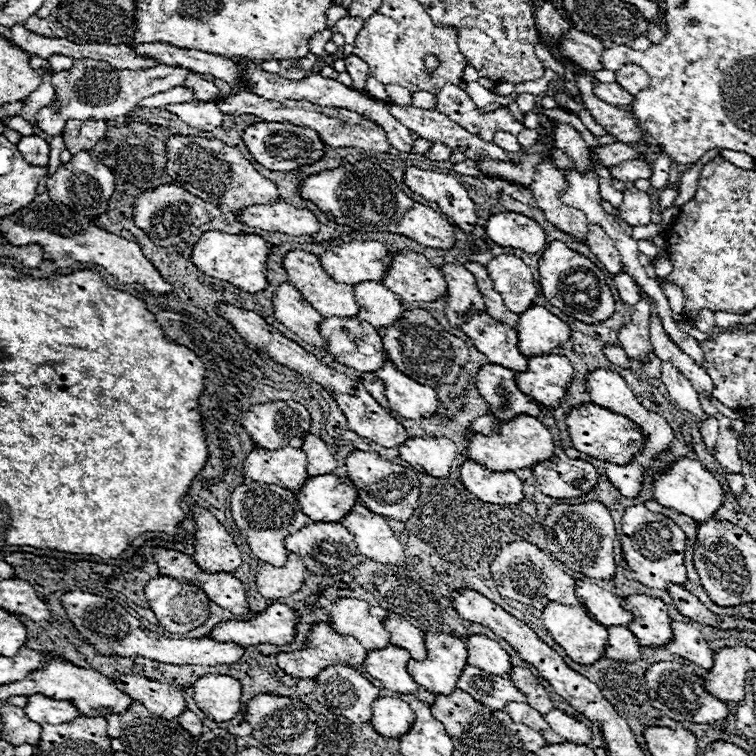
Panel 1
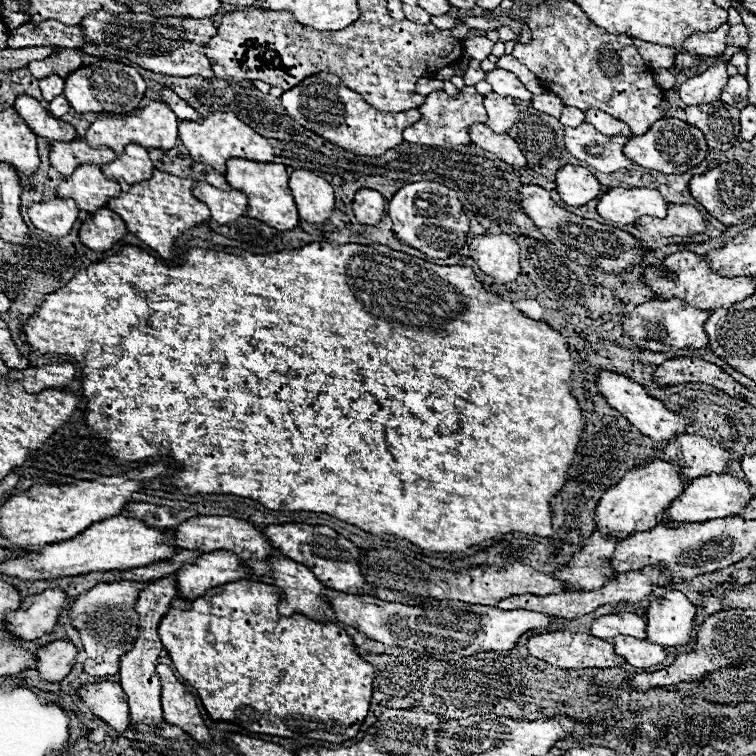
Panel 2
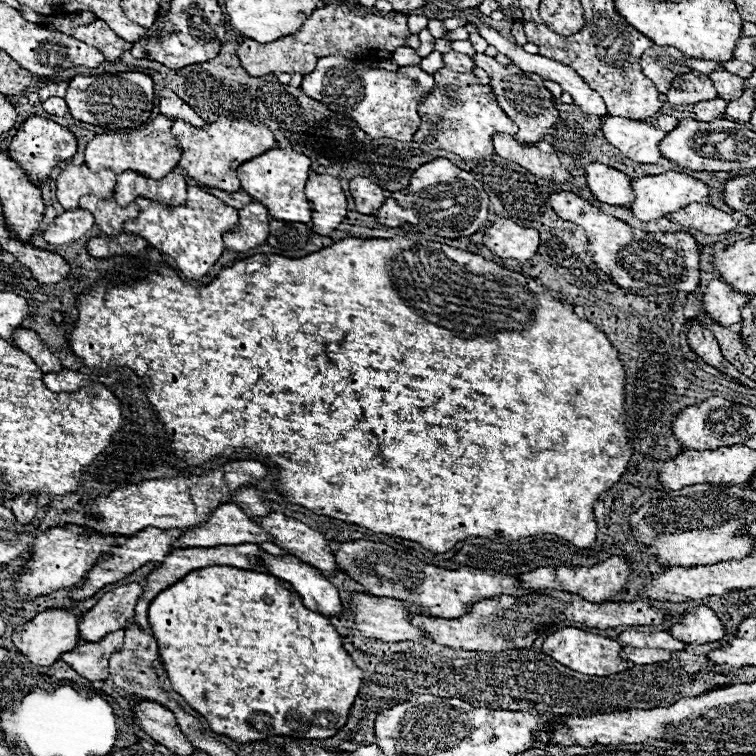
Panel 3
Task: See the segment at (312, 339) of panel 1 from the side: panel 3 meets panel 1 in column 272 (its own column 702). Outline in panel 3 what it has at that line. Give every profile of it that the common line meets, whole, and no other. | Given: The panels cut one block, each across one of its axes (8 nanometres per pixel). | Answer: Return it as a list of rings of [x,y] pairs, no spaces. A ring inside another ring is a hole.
[[[712,280],[704,290],[702,306],[706,310],[706,318],[712,318],[722,328],[728,328],[742,320],[740,308],[748,302],[748,298],[750,296],[732,290],[726,282]]]

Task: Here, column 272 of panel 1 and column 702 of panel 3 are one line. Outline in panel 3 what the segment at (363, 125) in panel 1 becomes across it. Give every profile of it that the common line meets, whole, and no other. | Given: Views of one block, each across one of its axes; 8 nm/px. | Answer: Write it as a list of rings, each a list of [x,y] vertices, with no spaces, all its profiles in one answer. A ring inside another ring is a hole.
[[[720,98],[698,102],[698,104],[694,104],[696,120],[700,120],[700,122],[710,122],[710,120],[714,120],[714,118],[724,118],[726,106],[728,106],[728,100],[720,100]]]

